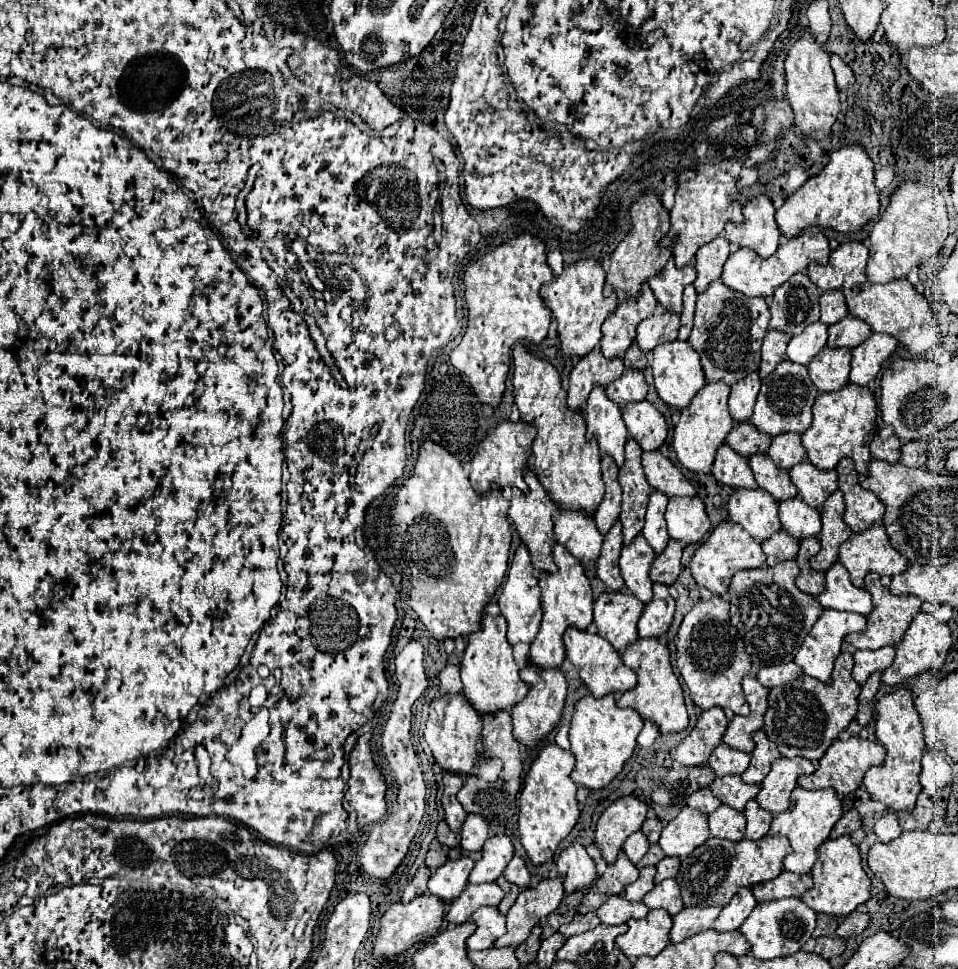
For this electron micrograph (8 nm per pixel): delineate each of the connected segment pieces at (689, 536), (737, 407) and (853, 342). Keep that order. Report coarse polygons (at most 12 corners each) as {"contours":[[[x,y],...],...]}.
{"contours":[[[699,496],[671,498],[667,532],[683,544],[703,542],[711,522]],[[757,372],[731,386],[729,414],[747,422],[761,388]],[[857,318],[829,326],[827,346],[857,348],[871,330]]]}

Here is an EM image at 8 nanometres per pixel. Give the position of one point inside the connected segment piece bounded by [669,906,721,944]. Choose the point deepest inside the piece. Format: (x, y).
(689, 921)

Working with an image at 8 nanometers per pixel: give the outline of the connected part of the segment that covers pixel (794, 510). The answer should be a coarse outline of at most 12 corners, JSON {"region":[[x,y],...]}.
{"region":[[799,496],[779,504],[785,532],[817,538],[821,514]]}

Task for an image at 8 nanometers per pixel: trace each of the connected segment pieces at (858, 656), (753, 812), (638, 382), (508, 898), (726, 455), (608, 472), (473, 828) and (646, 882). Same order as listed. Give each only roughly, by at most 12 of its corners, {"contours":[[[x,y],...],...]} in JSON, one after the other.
{"contours":[[[895,648],[857,650],[853,678],[865,684],[893,664]],[[755,800],[747,802],[747,840],[769,834],[773,816]],[[627,370],[607,386],[621,408],[641,402],[649,386],[639,370]],[[505,876],[497,880],[505,898],[499,904],[499,912],[507,910],[515,904],[519,888],[505,880]],[[727,444],[717,450],[711,474],[729,488],[757,488],[749,460]],[[603,456],[605,498],[593,520],[601,534],[619,520],[621,486],[613,458]],[[469,814],[461,828],[461,848],[477,852],[487,840],[487,822]],[[655,866],[643,868],[627,886],[625,898],[641,902],[653,890]]]}

